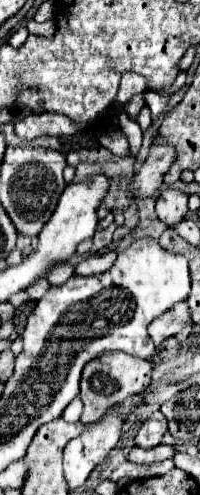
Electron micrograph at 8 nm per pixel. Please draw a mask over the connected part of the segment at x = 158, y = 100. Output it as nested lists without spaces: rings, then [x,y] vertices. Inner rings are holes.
[[[145,92],[143,98],[145,98],[145,104],[149,106],[151,118],[157,120],[157,118],[163,116],[163,112],[165,112],[171,96],[163,96],[163,94],[157,94],[157,92]]]

